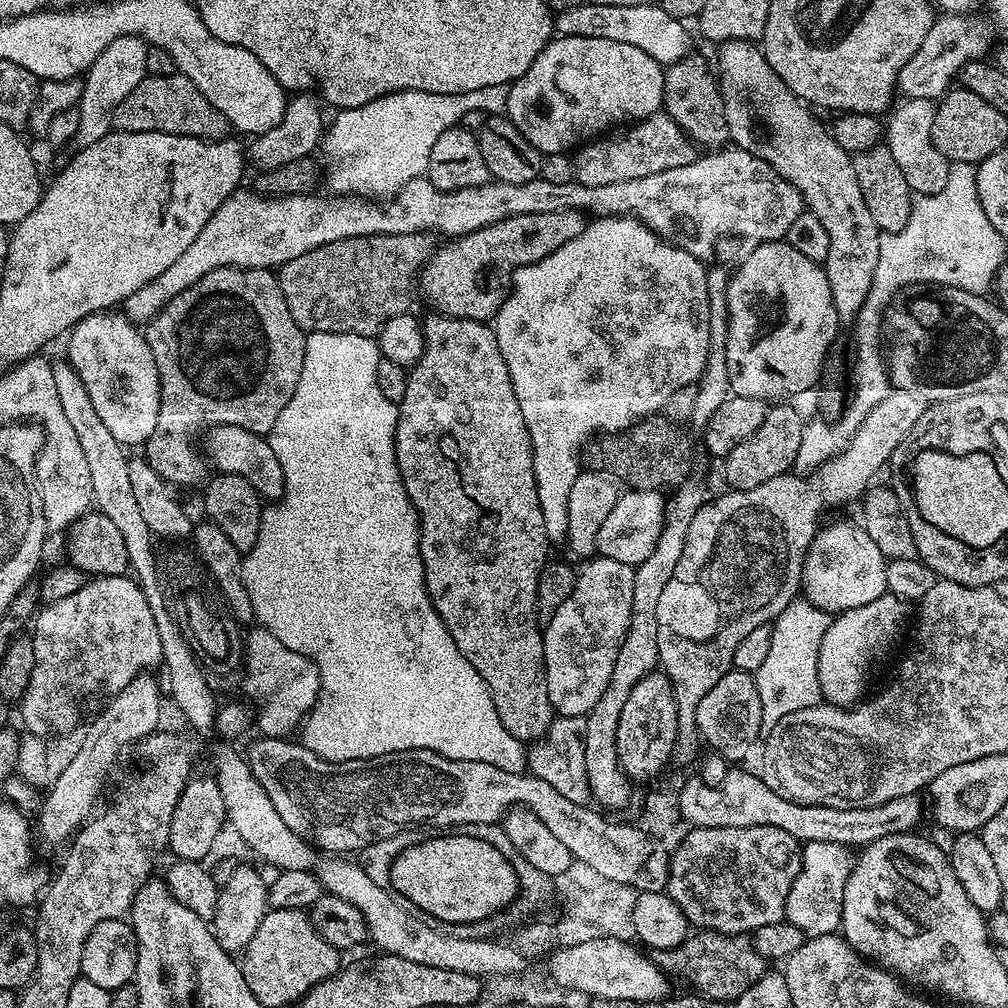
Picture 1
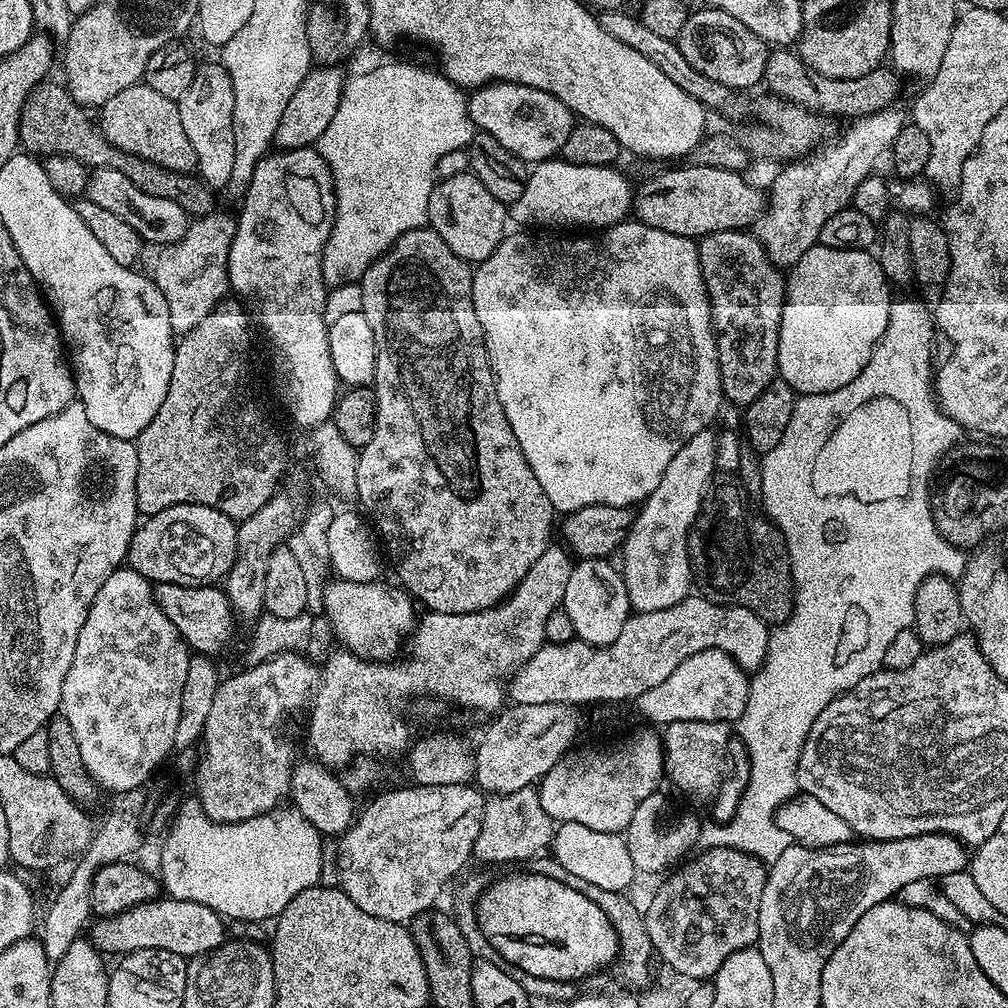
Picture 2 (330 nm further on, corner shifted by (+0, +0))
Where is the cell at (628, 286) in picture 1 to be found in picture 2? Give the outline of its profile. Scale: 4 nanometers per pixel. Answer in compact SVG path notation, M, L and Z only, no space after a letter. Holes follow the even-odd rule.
M628 218L619 224L613 224L612 227L603 229L599 234L574 234L578 236L572 236L569 240L547 240L544 236L527 236L524 233L527 231L524 230L518 232L520 233L517 236L505 235L494 252L484 261L475 265L472 274L474 310L478 314L478 322L482 326L484 345L488 351L488 361L492 367L492 373L496 375L496 393L502 402L502 410L510 422L510 430L514 434L514 438L518 438L518 446L522 450L530 470L534 470L534 478L538 478L538 486L542 486L546 498L550 498L552 507L556 509L557 513L567 514L574 510L582 510L582 506L594 506L595 504L609 504L610 506L622 506L623 508L639 505L648 499L648 496L654 490L654 486L658 486L658 482L662 482L662 474L666 474L666 466L670 466L670 458L674 458L674 454L678 454L678 450L682 450L682 446L686 442L690 442L690 438L694 438L694 434L698 434L703 428L709 427L713 423L711 420L720 412L720 404L725 403L722 382L720 381L716 333L712 327L712 310L708 294L704 291L704 279L698 262L697 241L691 236L666 234L666 230L654 230L654 226L641 224L635 218Z

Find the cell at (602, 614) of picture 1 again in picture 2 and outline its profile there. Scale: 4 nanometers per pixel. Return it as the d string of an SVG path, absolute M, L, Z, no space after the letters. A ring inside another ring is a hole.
M711 427L703 428L682 446L682 450L678 450L678 454L674 454L674 458L670 458L662 482L658 482L648 499L639 505L636 520L623 542L622 575L629 605L636 612L666 610L685 600L693 591L694 573L688 556L688 535L713 487L712 475L718 472L715 458L717 433L712 431Z

